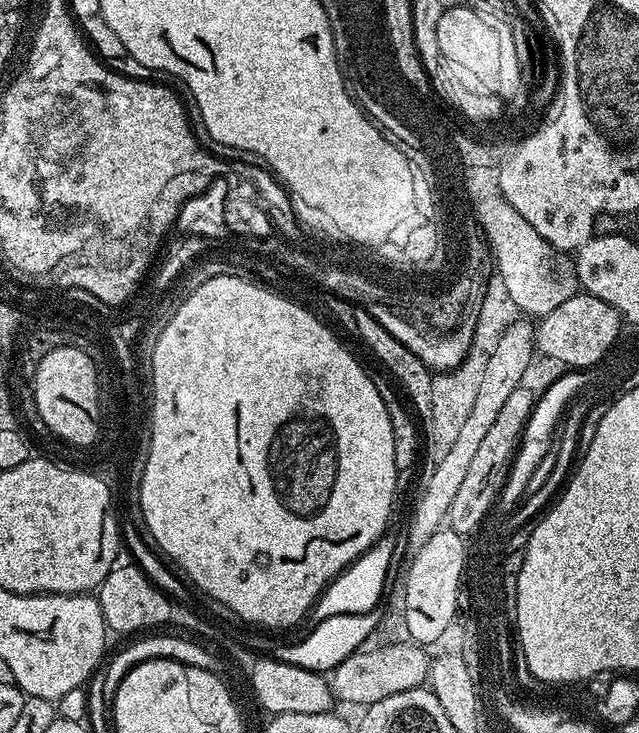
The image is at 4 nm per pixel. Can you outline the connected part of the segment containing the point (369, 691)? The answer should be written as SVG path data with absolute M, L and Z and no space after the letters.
M415 642L408 644L384 644L381 648L357 650L343 660L330 673L332 695L344 704L367 706L382 702L390 694L402 694L406 690L421 687L427 681L430 656L425 649Z

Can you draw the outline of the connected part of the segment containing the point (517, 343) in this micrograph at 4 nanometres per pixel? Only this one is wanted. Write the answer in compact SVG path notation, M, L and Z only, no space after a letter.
M518 318L510 324L500 339L493 352L488 355L485 362L485 373L482 374L482 383L479 385L478 395L475 396L474 407L472 407L466 422L459 431L456 441L444 455L435 461L436 469L428 476L428 485L412 512L412 525L408 528L409 549L420 548L434 533L440 531L442 525L447 521L448 511L454 502L454 494L462 490L462 481L466 478L466 470L470 470L470 461L477 453L482 438L485 437L494 423L494 418L505 405L506 398L514 393L514 390L523 382L523 375L537 351L536 328L533 321L528 318Z

